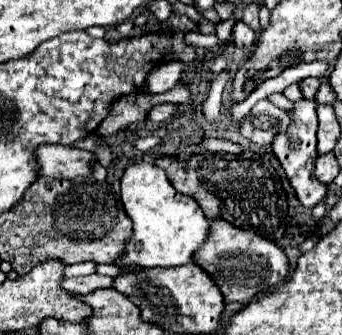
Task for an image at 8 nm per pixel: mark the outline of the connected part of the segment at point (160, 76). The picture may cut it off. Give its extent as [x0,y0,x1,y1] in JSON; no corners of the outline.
[142,62,184,94]

